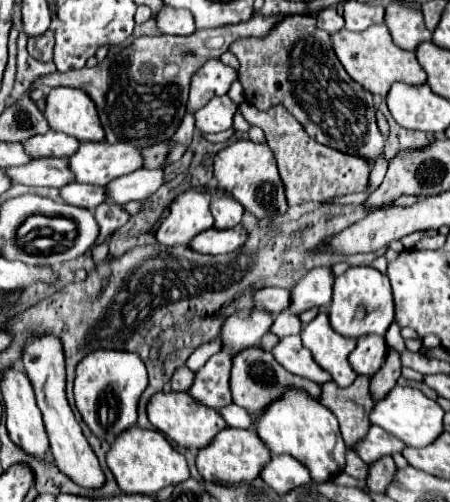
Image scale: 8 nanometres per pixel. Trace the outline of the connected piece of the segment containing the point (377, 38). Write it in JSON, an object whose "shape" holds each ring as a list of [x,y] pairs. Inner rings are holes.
{"shape":[[[383,23],[373,25],[371,31],[361,31],[361,33],[341,29],[339,33],[331,35],[331,41],[333,41],[335,55],[341,61],[341,65],[345,67],[345,71],[363,89],[371,91],[373,95],[387,95],[391,83],[395,83],[395,81],[403,81],[403,83],[409,83],[409,85],[423,85],[427,81],[427,75],[425,75],[423,67],[419,65],[415,53],[399,49],[393,43],[387,25],[383,25]]]}

